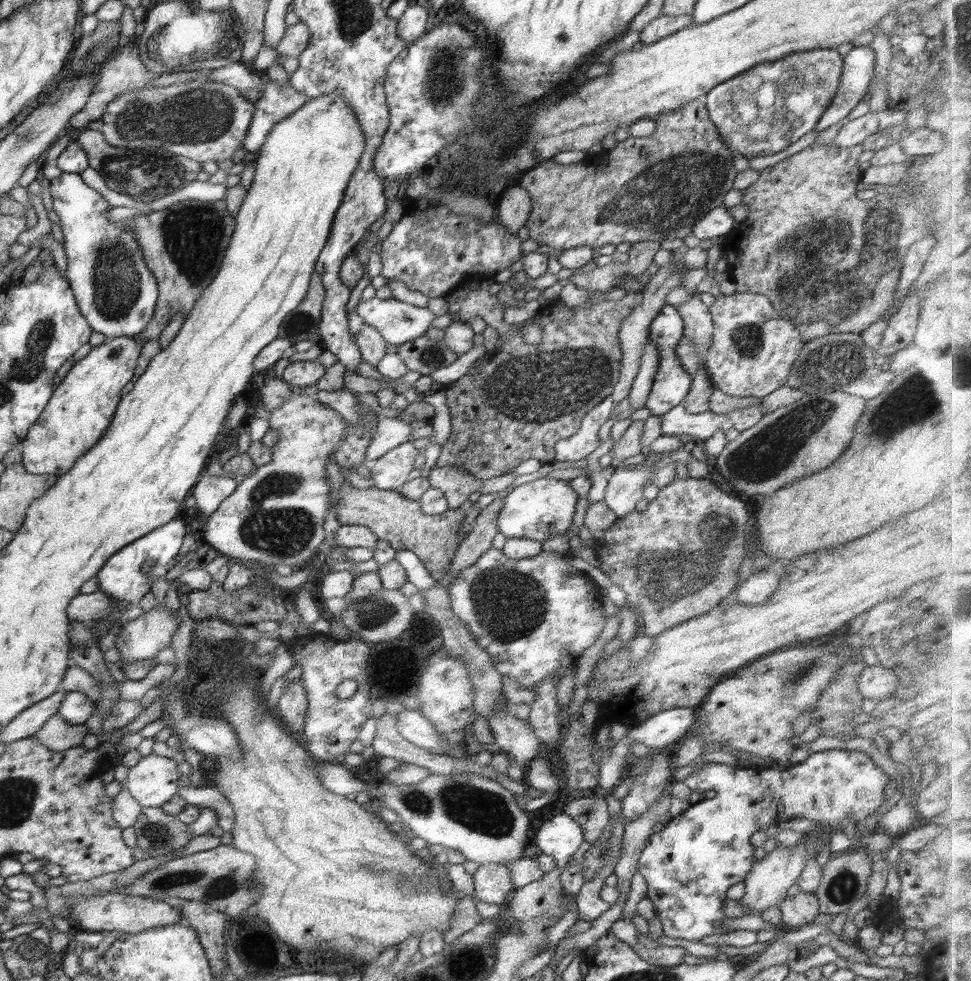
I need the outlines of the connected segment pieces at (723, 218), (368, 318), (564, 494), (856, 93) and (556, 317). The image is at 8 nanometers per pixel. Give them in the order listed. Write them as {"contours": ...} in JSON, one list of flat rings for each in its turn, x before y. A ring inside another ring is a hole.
{"contours":[[[722,205,709,210,700,220,694,222,691,235,700,240,716,239,734,231,736,226,729,208]],[[374,297,356,306,363,322,376,328,388,344,404,344,426,334,436,315,427,307,419,307,394,299]],[[542,477,514,488,502,502,497,515,498,530,507,539,529,538,544,542,555,534,562,534,572,526,579,495,566,480]],[[869,45,853,47,843,56,838,93,820,117,815,130,825,130,846,118,859,102,868,98,868,85,874,76,874,51]],[[495,277,487,278,487,279,472,279,472,280,462,281,461,283,458,283,455,286,455,289,453,291,449,292,448,296,446,296,446,299,447,299,447,302,448,302,448,311,447,311,447,313,450,314,453,321,462,321,463,323,469,323,470,324,470,322,476,316,480,316,480,318,482,318,482,320,484,320,484,322,486,322,487,326,491,326,492,328,494,328,494,330,498,334,498,337,501,337,503,339,503,343,500,345,500,348,497,351,493,352,492,356,490,356,490,359,486,362,486,364,482,365,482,367,480,367,480,368,474,368,474,365,472,365,472,368,466,373,466,375,460,377,457,380,457,382,455,381,455,382,452,382,452,383,448,383,447,387,446,387,447,403,448,403,448,406,450,407,450,412,451,412,452,433,451,433,451,436,450,436,449,440,446,442,446,444,444,444,444,446,442,446,442,452,440,454,440,457,438,458,438,461,436,462,436,465,434,465,434,467,432,467,432,468,442,468,442,466,453,466,453,467,456,467,456,468,462,468,462,470,464,470,464,472,468,472,468,474,472,474,472,476,476,477,478,480,486,480,488,478,494,478,494,477,498,477,498,476,503,476,504,474,513,473,517,469,517,467,520,465,520,463,528,461,528,459,536,459,536,460,542,461,545,464,548,464,550,462,555,461,554,446,556,446,556,444,560,440,574,436,574,434,576,434,576,432,578,432,578,430,580,429,580,426,582,424,582,419,585,417,585,414,587,412,590,412,590,410,592,410,592,408,594,408,594,406,596,406,597,404,600,404,600,402,602,402,606,397,609,397,612,394,612,389,615,387,615,384,617,383,617,380,618,380,618,377,619,377,619,372,620,372,620,367,621,367,621,358,623,357,623,352,621,351,621,344,620,344,620,341,619,341,619,330,620,330,622,321,642,302,642,299,643,299,643,296,641,295,640,292,638,292,638,293,637,292,629,292,625,297,623,297,622,299,620,299,618,301,603,300,603,302,592,302,592,303,589,303,588,305,586,305,586,307,570,308,570,307,564,306,564,305,550,304,550,305,548,305,547,308,545,308,543,310,543,312,538,314,535,318,532,318,531,320,527,320,527,322,524,322,523,324,520,324,520,325,508,324,508,322,506,322,504,320,504,313,505,313,506,306,499,301,497,295,495,295,495,294,491,295,489,293,490,286,492,286,492,284,494,284,495,282,496,282],[526,323,540,323,542,325,542,328,544,329,544,338,538,344,526,344,522,340,521,326,525,325],[488,432,494,432,497,435,496,442,494,444,492,444,492,446,484,445,483,440,482,440,482,435,484,433,488,433]]]}

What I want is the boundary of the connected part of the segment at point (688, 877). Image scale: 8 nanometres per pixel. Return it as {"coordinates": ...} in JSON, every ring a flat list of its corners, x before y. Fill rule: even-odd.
{"coordinates":[[846,749,810,753,806,760,788,768,736,767,710,762,693,771,683,783,692,791,714,790,716,796,691,804,684,813,667,822,661,832,652,833,638,859,637,872,646,879,647,898,654,903,663,935,698,942,714,934,734,932,722,927,722,921,727,919,723,914,723,907,728,899,726,892,730,886,743,881,757,863,754,857,755,847,750,839,759,828,767,828,791,818,808,818,822,827,842,830,845,818,851,816,856,823,862,822,881,808,885,801,884,790,891,778,872,761,870,755]]}

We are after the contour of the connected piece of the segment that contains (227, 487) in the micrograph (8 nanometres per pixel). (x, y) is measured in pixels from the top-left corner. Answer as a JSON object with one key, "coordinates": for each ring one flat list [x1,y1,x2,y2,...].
{"coordinates":[[204,471,191,491,191,496,196,499,196,511,203,513,206,519,210,518,220,504,235,493,238,486,238,480,232,475,210,477]]}

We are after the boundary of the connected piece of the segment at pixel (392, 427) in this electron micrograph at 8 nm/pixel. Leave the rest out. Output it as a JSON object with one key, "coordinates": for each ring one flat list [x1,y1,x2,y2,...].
{"coordinates":[[379,420,368,449,366,449,366,455,364,455,368,463,384,456,394,448,408,443,412,434,410,425,408,422,398,420]]}

